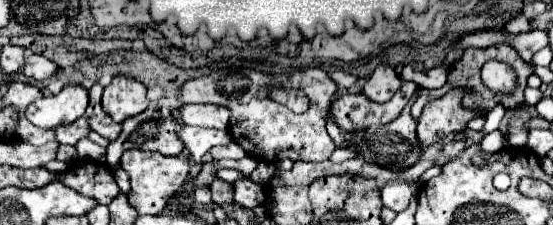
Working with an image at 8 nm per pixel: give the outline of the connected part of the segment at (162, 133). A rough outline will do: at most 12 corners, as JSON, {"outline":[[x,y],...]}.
{"outline":[[148,107],[122,123],[106,163],[126,149],[180,155],[178,123]]}

